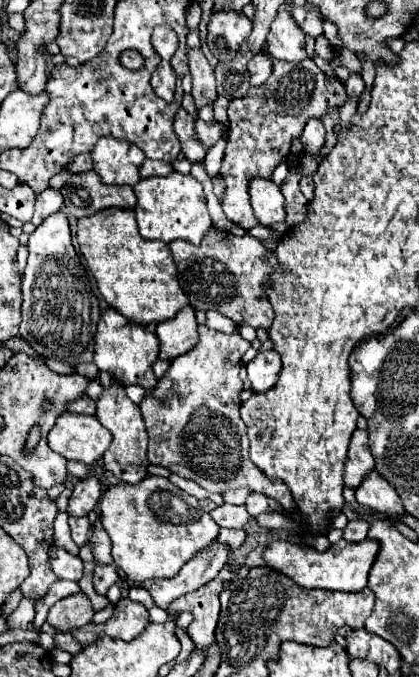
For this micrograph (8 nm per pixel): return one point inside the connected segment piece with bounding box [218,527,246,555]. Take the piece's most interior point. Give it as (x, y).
(234, 537)

